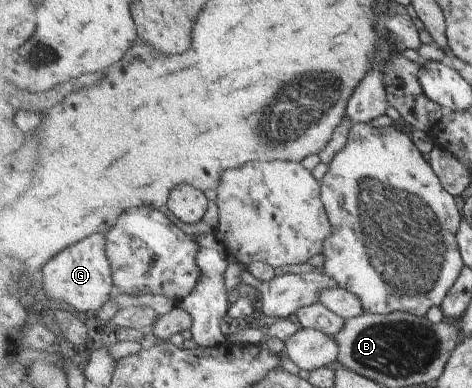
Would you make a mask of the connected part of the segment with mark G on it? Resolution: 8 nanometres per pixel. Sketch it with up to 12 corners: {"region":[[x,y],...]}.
{"region":[[101,232],[48,261],[43,295],[95,313],[115,287]]}

